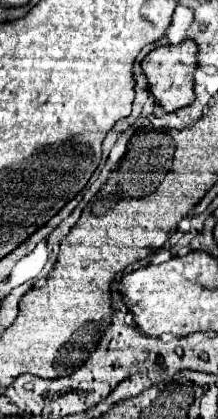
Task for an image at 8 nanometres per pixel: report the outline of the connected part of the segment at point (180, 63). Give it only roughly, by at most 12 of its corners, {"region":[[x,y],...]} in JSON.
{"region":[[160,45],[142,61],[164,111],[196,99],[198,45]]}

